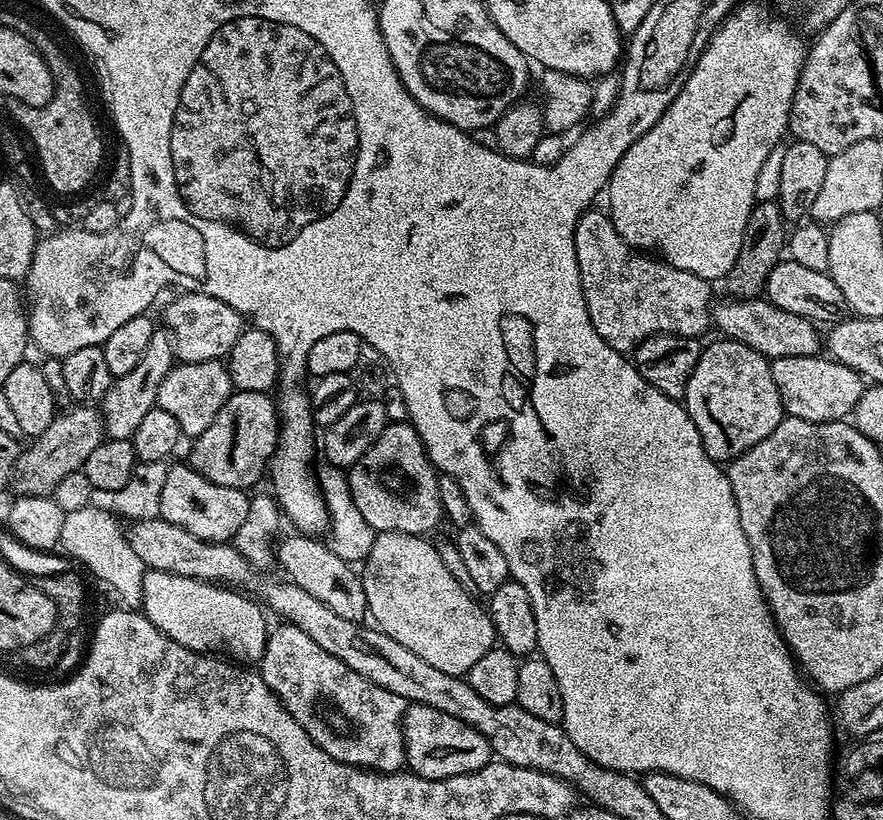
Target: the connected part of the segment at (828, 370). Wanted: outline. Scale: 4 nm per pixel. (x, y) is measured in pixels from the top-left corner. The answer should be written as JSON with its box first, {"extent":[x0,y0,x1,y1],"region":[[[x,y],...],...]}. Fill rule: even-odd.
{"extent":[771,355,866,424],"region":[[[823,355],[778,356],[771,361],[771,366],[774,386],[778,386],[785,413],[819,424],[851,417],[866,387],[864,377],[850,370],[850,366],[842,366]]]}

